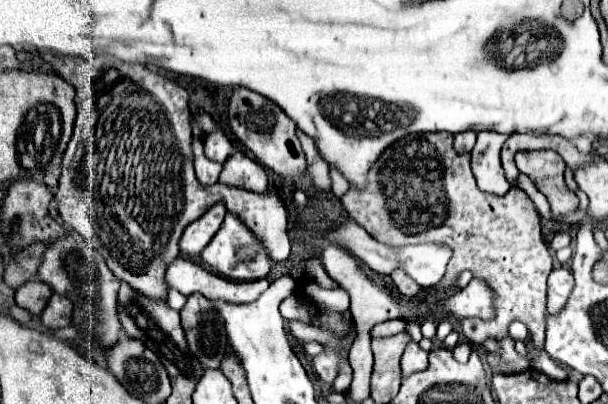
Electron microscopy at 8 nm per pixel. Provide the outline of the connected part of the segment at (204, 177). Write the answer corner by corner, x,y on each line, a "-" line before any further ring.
194,139
192,141
192,153
194,153
194,169
196,169
196,177
202,185
212,185
218,181
218,175
222,171
222,163
210,161
204,151
202,151
202,141

